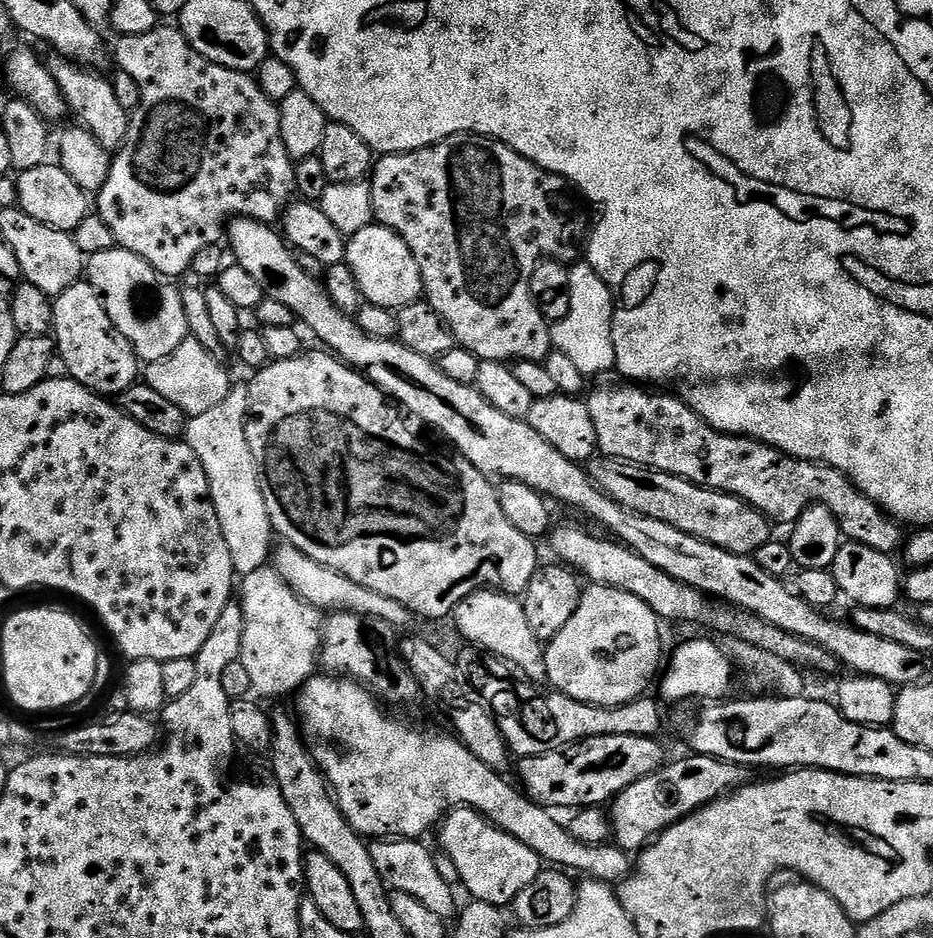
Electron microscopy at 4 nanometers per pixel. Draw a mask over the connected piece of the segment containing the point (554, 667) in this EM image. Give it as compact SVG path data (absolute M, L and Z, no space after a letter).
M589 583L580 593L580 605L578 610L574 610L574 618L570 618L570 622L566 622L566 626L562 626L562 630L553 640L547 641L544 657L548 671L548 684L555 691L566 694L578 702L586 702L603 708L617 708L619 704L629 704L632 700L641 699L647 693L644 691L647 690L648 683L652 679L654 679L653 681L657 679L662 668L662 660L660 664L660 627L662 627L660 617L654 614L654 610L650 610L650 606L646 606L646 602L642 602L642 598L634 598L634 594L626 594L617 588L607 588L605 584Z

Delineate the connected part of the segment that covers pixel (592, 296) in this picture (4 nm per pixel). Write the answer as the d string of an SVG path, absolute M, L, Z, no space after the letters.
M576 262L568 268L569 313L551 325L552 347L566 354L586 378L612 372L616 367L612 345L612 313L614 294L587 262Z

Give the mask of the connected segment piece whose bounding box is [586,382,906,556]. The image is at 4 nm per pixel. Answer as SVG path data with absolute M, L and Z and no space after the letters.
M620 383L624 384L600 384L593 392L591 389L586 396L590 418L594 418L594 430L598 434L596 447L605 457L665 472L694 482L703 488L713 488L737 496L777 525L791 526L800 517L802 510L806 510L812 504L822 503L828 507L830 514L834 514L834 518L838 518L838 526L845 541L870 546L870 550L878 550L887 556L901 551L906 540L906 532L900 521L882 511L873 500L866 498L866 494L862 494L862 490L856 488L849 476L843 476L838 470L823 464L813 464L811 460L787 456L786 453L771 448L761 440L749 440L747 436L728 436L724 432L715 432L697 412L690 410L690 406L675 394L655 396L652 393L655 391L645 390L635 383Z

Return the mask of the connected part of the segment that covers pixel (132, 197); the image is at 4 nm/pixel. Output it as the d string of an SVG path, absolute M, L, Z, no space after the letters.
M157 26L146 34L121 36L115 42L117 43L116 60L120 63L119 71L130 74L140 91L140 101L130 112L126 138L112 156L106 186L102 186L102 190L95 197L94 208L102 218L102 222L106 222L106 226L110 226L110 234L114 234L119 247L125 248L130 254L138 254L138 258L150 262L150 266L154 266L154 270L161 276L176 278L172 276L180 276L191 269L198 250L219 244L225 239L226 225L230 218L251 216L253 220L263 224L275 225L281 219L284 209L288 207L296 192L296 164L290 158L290 154L286 154L286 146L282 143L280 105L260 89L260 83L257 82L255 75L230 70L226 66L218 66L214 62L202 58L202 54L198 54L198 50L194 50L194 46L190 46L188 39L176 26L172 26L172 28Z

